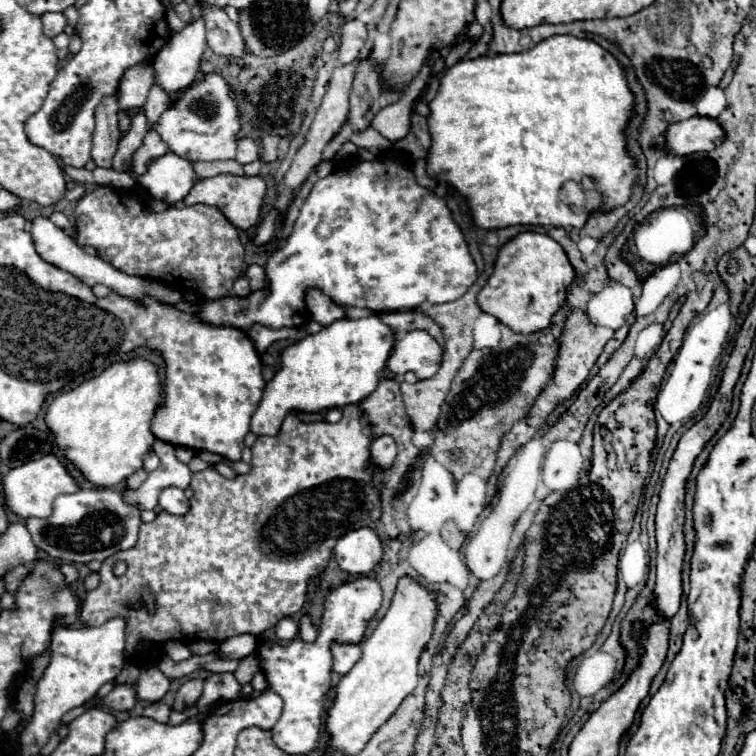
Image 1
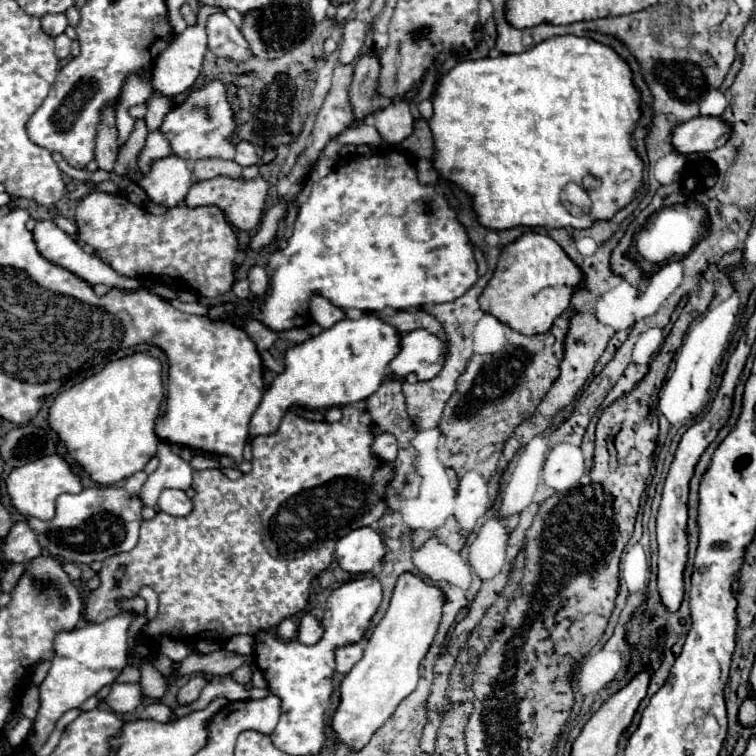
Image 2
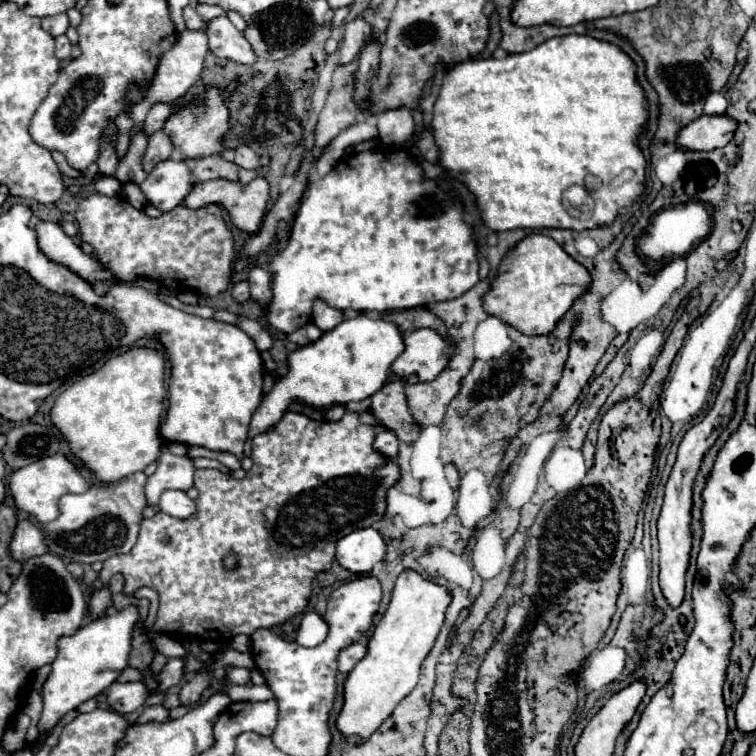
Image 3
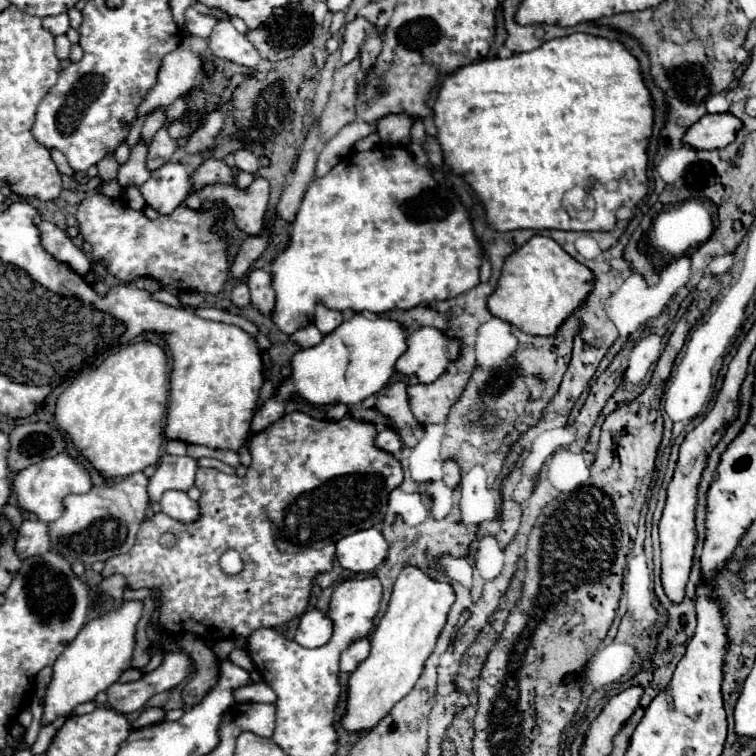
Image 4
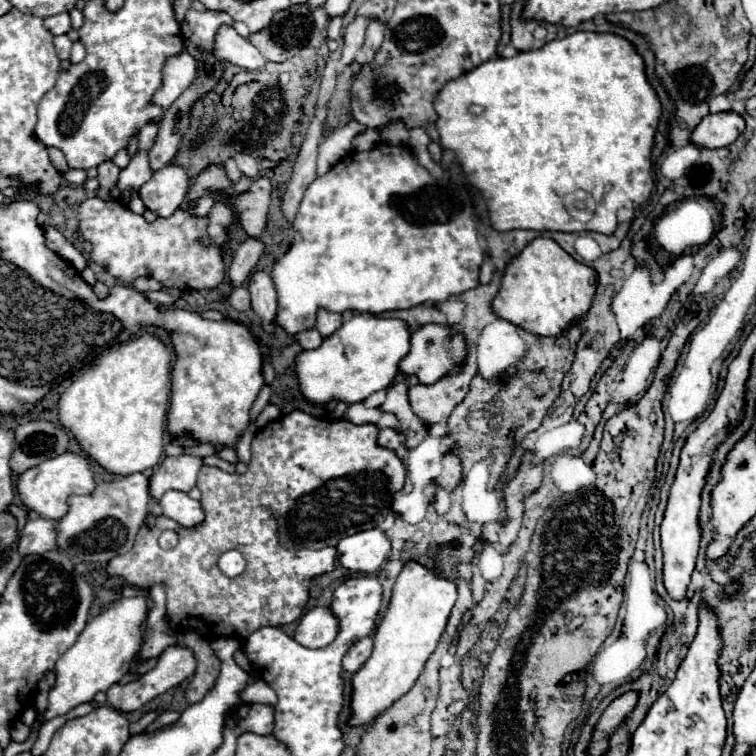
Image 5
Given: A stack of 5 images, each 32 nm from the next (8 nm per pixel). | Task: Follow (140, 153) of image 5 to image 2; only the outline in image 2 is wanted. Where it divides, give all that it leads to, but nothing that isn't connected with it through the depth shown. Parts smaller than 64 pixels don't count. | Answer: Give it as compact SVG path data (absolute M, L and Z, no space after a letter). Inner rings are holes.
M144 118L136 120L134 122L134 130L130 132L128 140L124 142L124 146L118 150L118 158L116 158L116 164L114 164L114 172L116 174L126 174L126 176L130 176L132 180L138 182L138 178L142 174L138 174L138 170L136 170L136 156L144 146L146 134L148 134L148 128L146 128Z

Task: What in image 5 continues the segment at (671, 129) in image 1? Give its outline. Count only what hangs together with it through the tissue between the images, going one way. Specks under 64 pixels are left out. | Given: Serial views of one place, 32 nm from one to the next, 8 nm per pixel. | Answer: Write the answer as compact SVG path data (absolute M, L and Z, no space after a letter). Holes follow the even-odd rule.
M736 112L708 114L690 136L690 142L700 148L724 148L732 144L744 130L744 118Z

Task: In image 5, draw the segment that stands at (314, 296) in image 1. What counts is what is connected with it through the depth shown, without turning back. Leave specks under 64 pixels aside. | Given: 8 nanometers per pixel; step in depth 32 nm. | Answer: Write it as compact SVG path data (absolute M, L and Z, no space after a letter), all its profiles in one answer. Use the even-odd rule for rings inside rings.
M320 310L318 318L316 318L316 330L326 338L330 336L334 330L338 330L342 324L342 314L338 312L328 312L328 310Z

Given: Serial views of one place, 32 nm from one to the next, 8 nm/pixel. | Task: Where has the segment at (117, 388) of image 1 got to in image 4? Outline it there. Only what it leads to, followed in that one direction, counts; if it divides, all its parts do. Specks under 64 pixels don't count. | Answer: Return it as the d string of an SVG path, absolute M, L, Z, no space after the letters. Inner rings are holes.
M142 342L142 344L128 344L128 346L120 346L116 349L118 352L108 356L96 370L88 372L88 374L82 374L80 378L76 378L56 400L56 410L54 410L54 420L58 424L58 428L72 440L74 448L78 450L80 456L84 456L90 466L94 470L98 470L98 474L102 478L124 478L124 476L130 476L134 472L140 472L144 470L146 466L150 464L158 464L160 456L162 456L162 428L164 428L164 414L166 414L166 400L168 400L168 386L166 386L166 352L156 346L156 344L150 344L150 342Z

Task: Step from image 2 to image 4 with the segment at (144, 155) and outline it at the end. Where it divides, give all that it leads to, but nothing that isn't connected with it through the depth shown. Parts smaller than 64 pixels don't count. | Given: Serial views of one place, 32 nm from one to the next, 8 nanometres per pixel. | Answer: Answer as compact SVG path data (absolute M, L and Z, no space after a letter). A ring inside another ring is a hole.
M166 126L160 128L160 130L156 132L156 136L152 138L152 144L148 146L148 160L146 160L148 170L152 172L152 170L160 168L164 162L168 162L168 160L172 158L172 154L174 154L176 146L178 146L176 140L172 140L172 138L168 136Z

